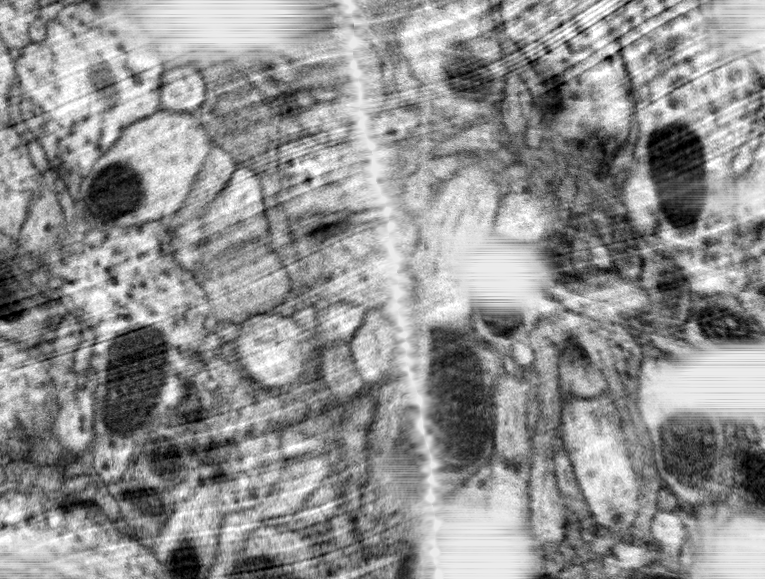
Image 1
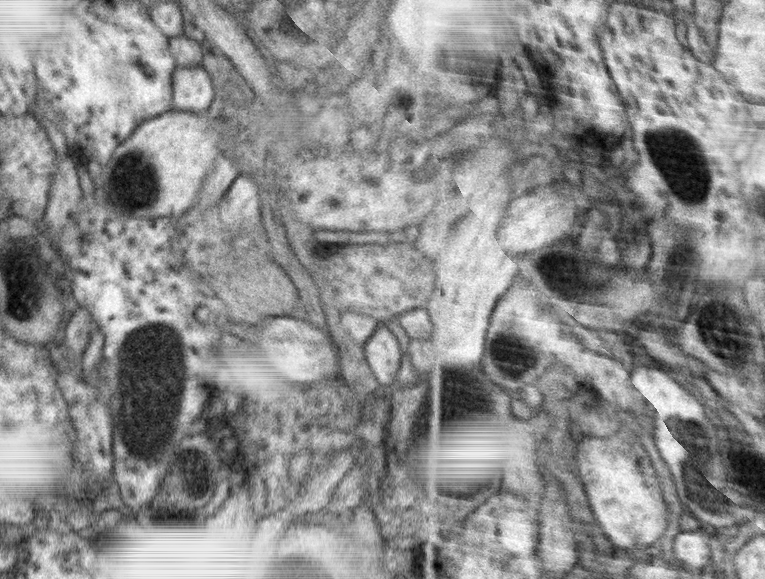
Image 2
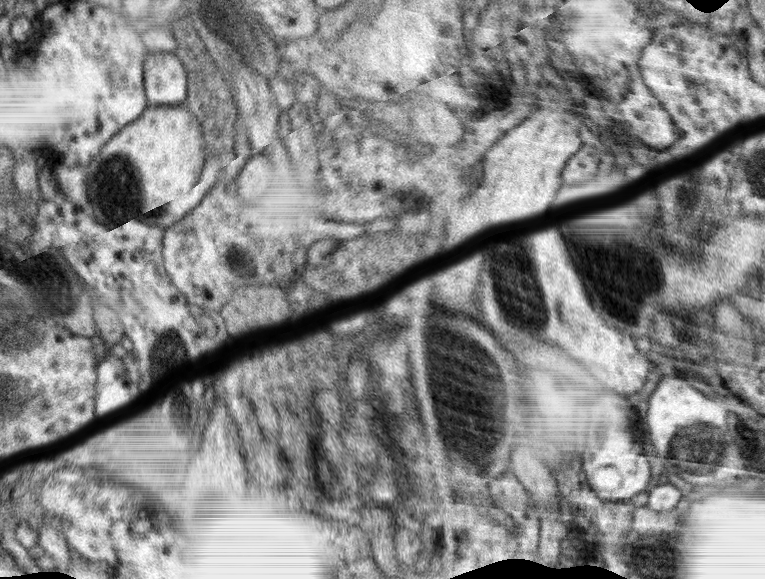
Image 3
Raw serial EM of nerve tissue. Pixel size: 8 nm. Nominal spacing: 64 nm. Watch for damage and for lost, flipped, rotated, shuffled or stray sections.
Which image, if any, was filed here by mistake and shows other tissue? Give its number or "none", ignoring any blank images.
none

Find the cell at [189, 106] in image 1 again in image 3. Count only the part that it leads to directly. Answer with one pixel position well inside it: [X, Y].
[166, 79]

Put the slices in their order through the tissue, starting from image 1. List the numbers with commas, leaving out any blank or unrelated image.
1, 2, 3

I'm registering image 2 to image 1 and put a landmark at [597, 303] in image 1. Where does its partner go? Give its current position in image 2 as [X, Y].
[594, 308]

